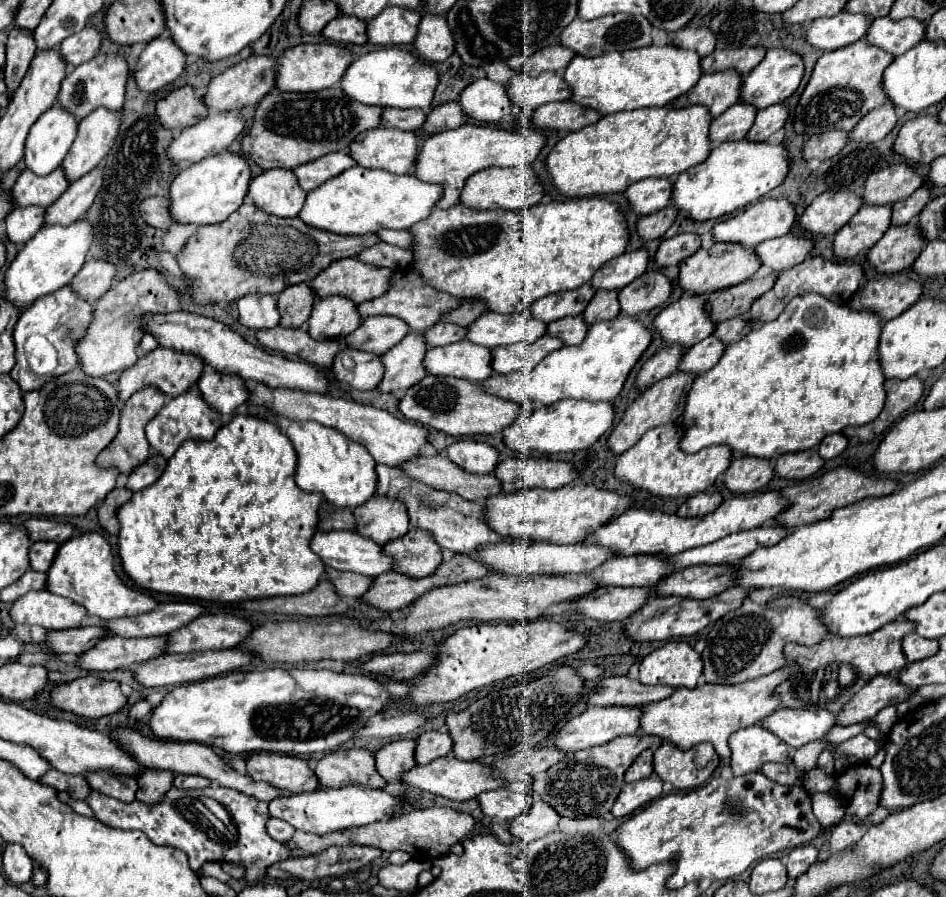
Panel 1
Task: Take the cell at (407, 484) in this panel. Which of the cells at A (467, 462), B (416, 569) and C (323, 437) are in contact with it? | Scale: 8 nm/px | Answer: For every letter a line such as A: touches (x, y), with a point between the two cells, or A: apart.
A: apart
B: touches (430, 537)
C: touches (376, 478)

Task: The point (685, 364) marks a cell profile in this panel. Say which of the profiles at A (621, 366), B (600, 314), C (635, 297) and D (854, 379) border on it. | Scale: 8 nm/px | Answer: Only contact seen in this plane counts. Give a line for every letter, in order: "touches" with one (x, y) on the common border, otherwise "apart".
A: apart
B: apart
C: apart
D: touches (714, 364)

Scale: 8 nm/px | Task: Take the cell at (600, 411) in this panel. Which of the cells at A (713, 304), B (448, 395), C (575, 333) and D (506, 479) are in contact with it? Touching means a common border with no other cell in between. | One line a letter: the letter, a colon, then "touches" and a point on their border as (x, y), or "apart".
A: apart
B: touches (511, 421)
C: apart
D: touches (534, 454)

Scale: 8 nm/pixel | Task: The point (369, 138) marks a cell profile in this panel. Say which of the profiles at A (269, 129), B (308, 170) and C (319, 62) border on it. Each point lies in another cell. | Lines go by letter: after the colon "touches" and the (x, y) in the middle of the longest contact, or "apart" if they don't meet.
A: touches (361, 132)
B: touches (352, 157)
C: apart

